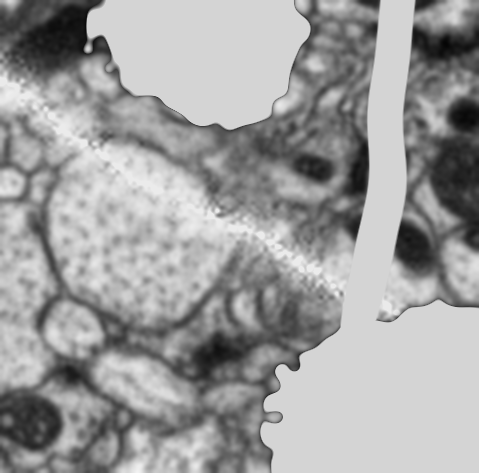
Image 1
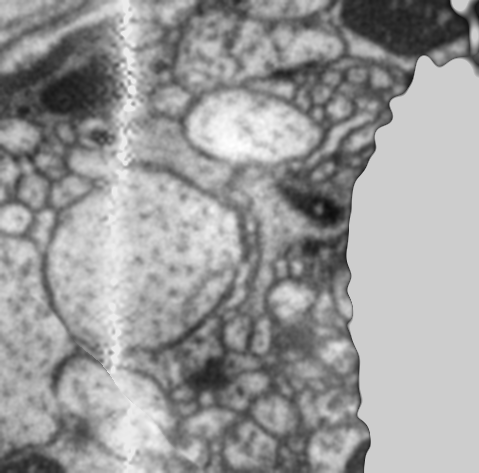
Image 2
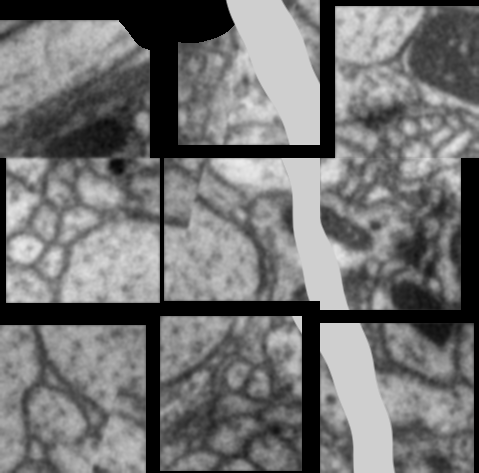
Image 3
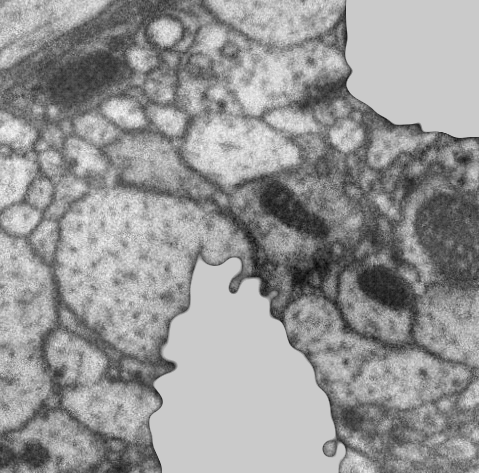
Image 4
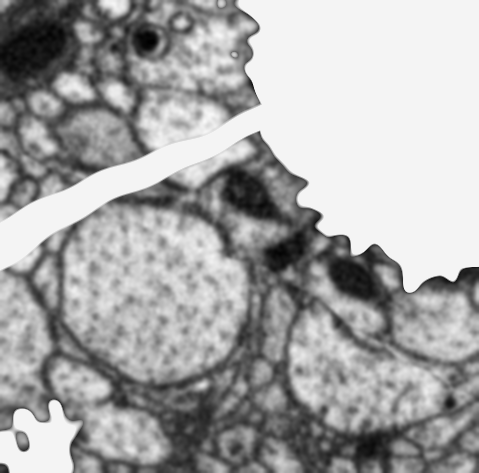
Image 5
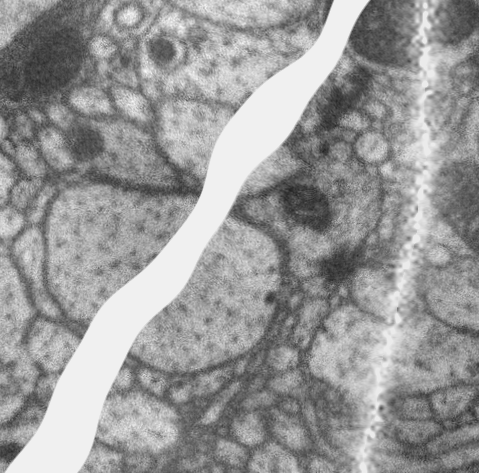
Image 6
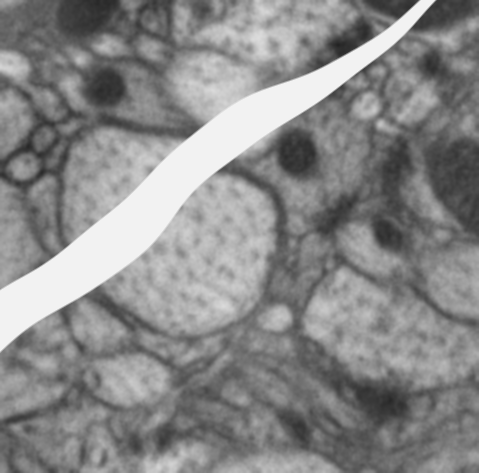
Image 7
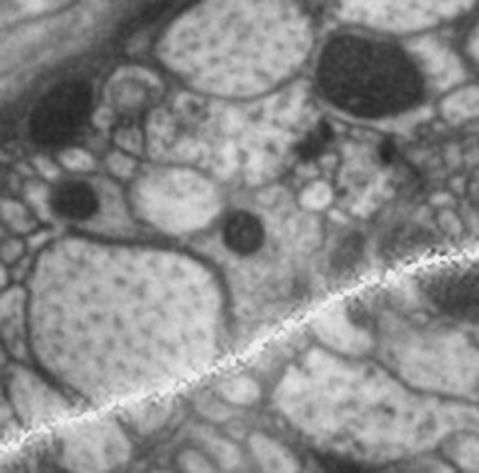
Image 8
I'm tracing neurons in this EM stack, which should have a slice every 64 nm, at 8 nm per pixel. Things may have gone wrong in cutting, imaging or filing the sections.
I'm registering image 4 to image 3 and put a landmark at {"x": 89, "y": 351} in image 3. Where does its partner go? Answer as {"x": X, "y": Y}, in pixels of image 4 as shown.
{"x": 105, "y": 297}

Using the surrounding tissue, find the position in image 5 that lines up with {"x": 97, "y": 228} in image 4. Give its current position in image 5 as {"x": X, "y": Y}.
{"x": 99, "y": 258}

